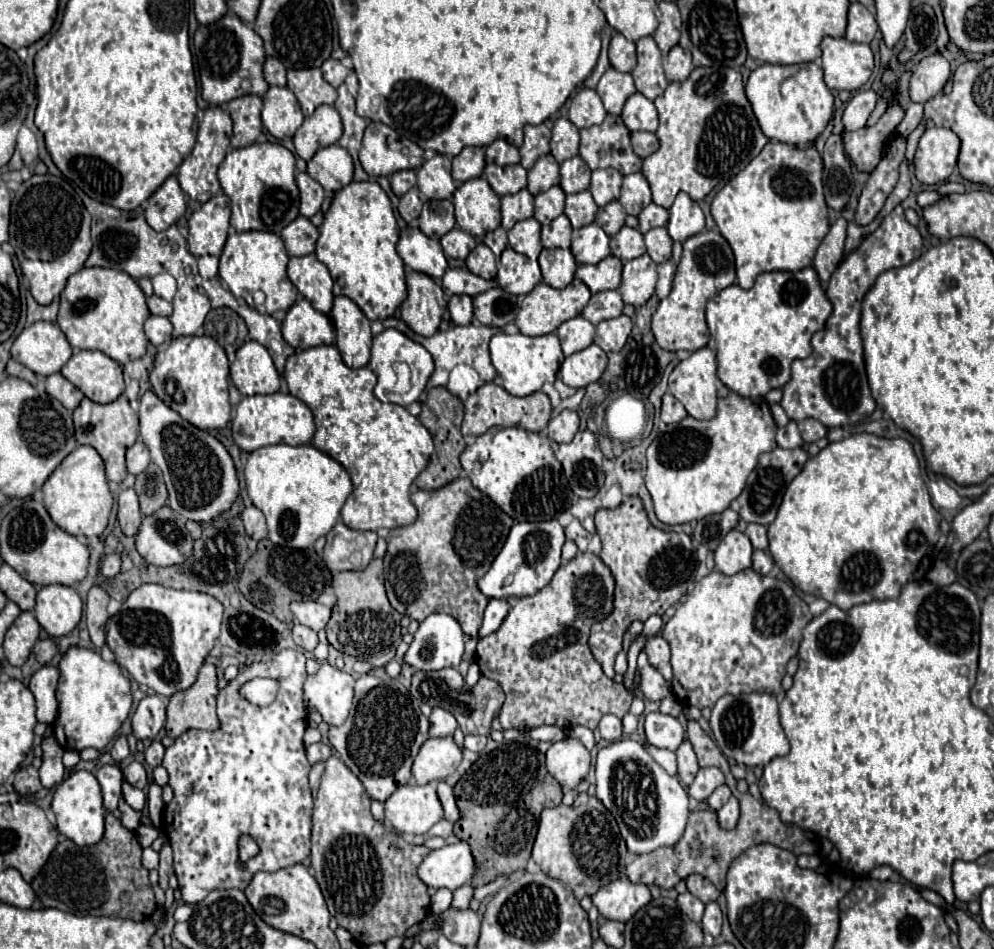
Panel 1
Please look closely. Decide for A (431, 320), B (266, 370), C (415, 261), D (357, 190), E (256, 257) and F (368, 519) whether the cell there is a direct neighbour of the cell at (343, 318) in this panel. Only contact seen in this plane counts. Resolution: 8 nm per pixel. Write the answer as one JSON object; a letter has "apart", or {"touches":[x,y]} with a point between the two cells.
{"A":"apart","B":"apart","C":"apart","D":{"touches":[356,304]},"E":"apart","F":{"touches":[346,364]}}

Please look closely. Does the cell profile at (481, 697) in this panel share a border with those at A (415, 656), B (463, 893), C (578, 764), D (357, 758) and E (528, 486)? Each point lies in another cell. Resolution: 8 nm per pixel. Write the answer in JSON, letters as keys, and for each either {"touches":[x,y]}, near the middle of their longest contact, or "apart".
{"A":{"touches":[436,670]},"B":"apart","C":"apart","D":{"touches":[413,696]},"E":"apart"}

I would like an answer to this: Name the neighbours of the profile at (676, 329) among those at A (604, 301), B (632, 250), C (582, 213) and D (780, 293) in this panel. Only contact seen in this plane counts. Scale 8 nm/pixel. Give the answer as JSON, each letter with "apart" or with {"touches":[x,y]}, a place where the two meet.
{"A":"apart","B":"apart","C":"apart","D":{"touches":[705,310]}}

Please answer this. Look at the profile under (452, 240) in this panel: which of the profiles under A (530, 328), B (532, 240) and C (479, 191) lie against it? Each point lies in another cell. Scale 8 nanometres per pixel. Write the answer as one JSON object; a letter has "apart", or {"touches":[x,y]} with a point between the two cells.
{"A":"apart","B":"apart","C":{"touches":[466,231]}}

